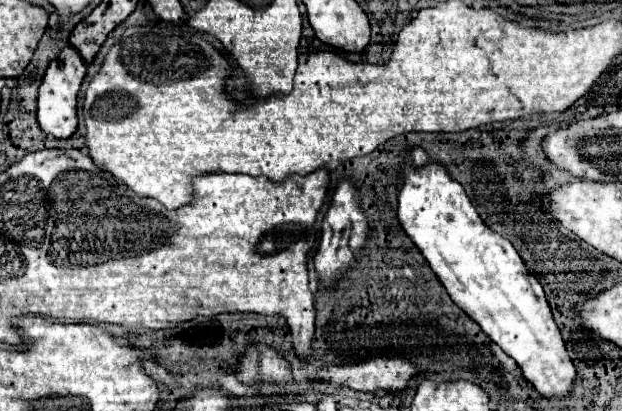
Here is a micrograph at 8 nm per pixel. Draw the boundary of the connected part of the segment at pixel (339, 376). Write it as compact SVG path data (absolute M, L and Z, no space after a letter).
M376 357L350 367L330 367L316 375L316 379L332 381L334 385L348 385L356 391L382 395L386 391L400 391L408 387L408 379L418 369L400 357Z

